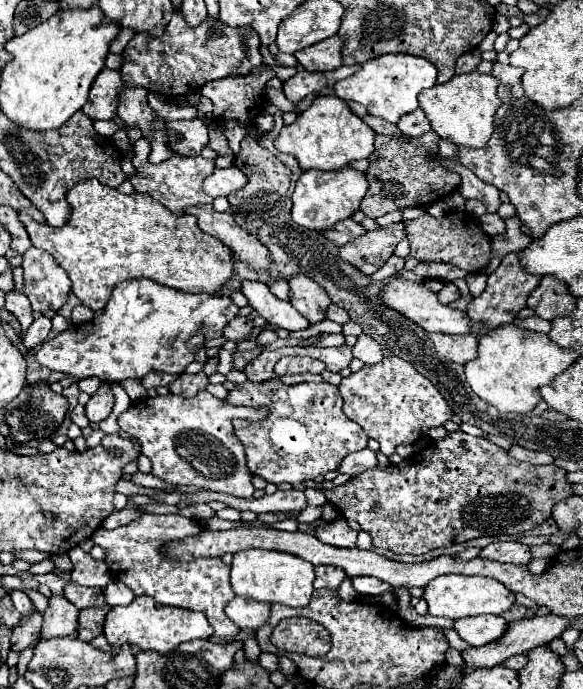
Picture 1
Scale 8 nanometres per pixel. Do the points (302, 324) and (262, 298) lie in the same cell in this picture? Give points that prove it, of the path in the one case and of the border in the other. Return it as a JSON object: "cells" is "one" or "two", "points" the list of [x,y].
{"cells":"one","points":[[279,308]]}

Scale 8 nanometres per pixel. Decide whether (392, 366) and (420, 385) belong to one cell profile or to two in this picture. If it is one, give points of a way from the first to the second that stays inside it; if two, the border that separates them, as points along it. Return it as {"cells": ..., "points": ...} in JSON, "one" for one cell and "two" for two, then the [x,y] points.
{"cells":"one","points":[[406,375]]}

